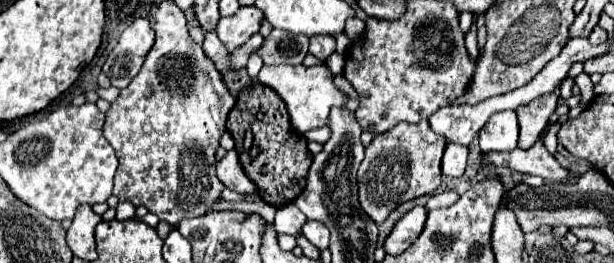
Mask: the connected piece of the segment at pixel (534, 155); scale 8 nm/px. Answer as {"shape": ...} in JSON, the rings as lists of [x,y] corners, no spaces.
{"shape":[[[542,137],[530,149],[514,149],[508,153],[484,153],[484,165],[494,167],[508,167],[518,173],[540,175],[546,183],[574,183],[568,179],[568,171],[556,161],[556,157],[544,147]]]}

